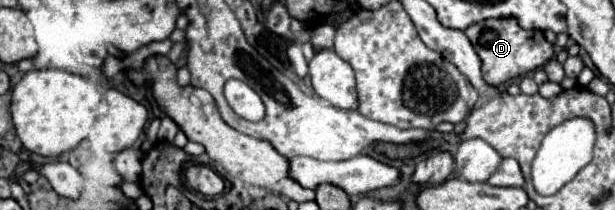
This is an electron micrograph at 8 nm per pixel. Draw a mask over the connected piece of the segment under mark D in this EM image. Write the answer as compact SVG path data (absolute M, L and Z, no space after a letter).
M490 18L468 26L468 40L472 42L476 54L482 60L482 76L492 86L502 86L512 78L526 76L536 68L542 68L548 60L554 58L554 46L544 38L540 30L524 30L512 18Z

